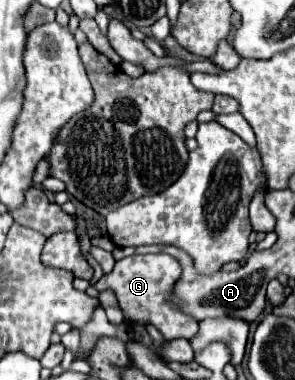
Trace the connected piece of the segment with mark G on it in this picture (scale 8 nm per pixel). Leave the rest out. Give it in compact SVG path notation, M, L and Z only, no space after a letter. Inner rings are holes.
M144 254L144 256L128 256L124 260L118 260L114 264L114 270L110 274L104 274L94 288L98 290L114 290L118 304L126 318L136 320L140 324L152 322L166 340L172 338L192 338L196 334L196 320L190 316L184 316L178 312L174 304L168 302L168 296L172 292L174 282L180 276L180 264L176 258L168 254Z

